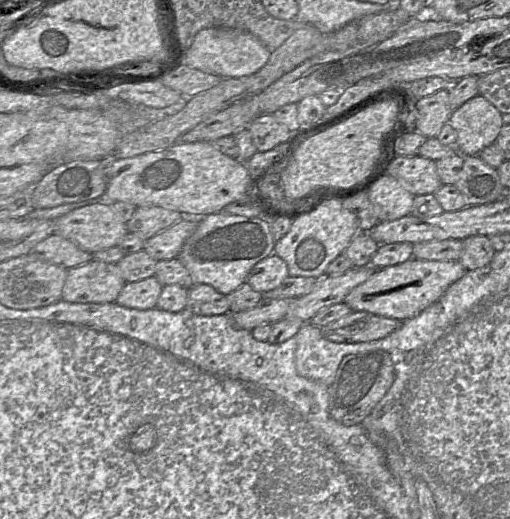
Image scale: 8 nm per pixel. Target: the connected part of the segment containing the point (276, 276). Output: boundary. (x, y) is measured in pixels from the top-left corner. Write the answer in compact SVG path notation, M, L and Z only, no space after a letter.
M273 253L254 265L246 283L263 294L278 287L288 276L286 262Z

